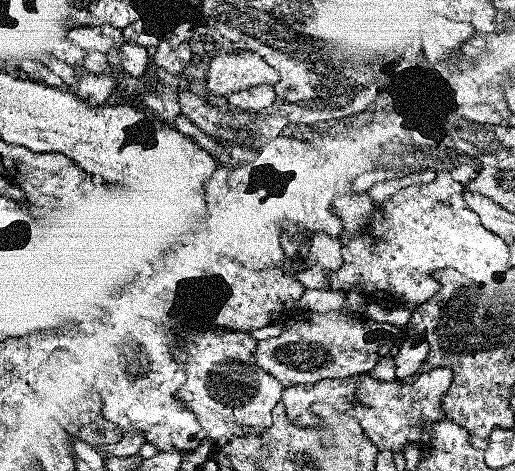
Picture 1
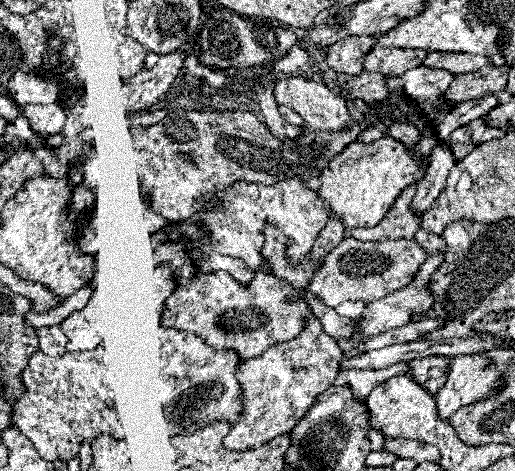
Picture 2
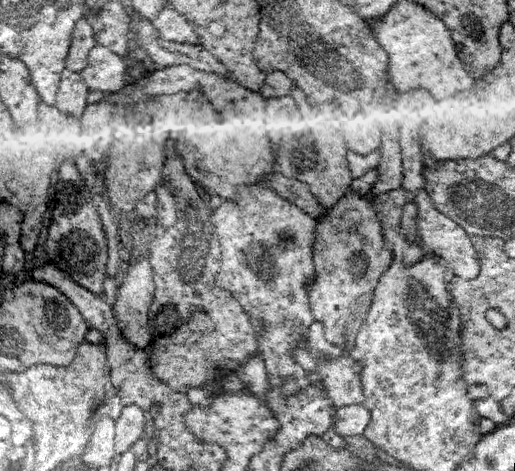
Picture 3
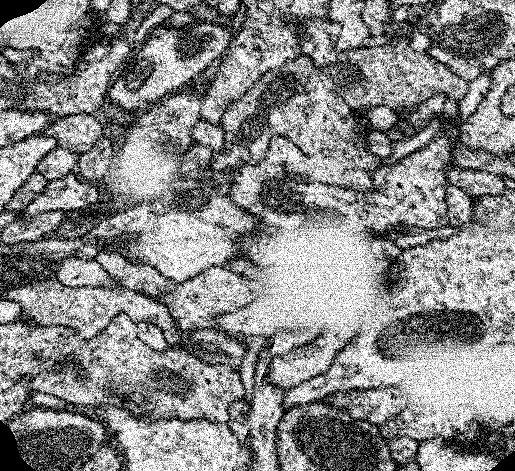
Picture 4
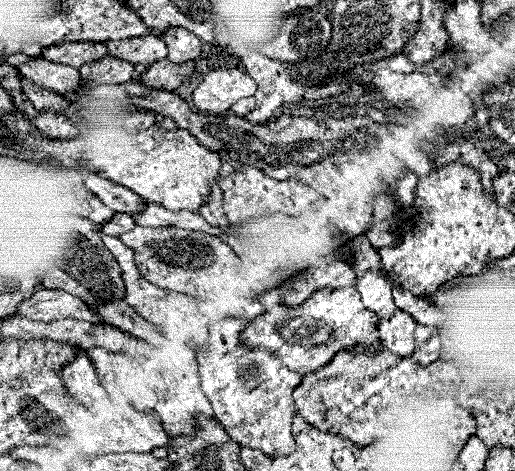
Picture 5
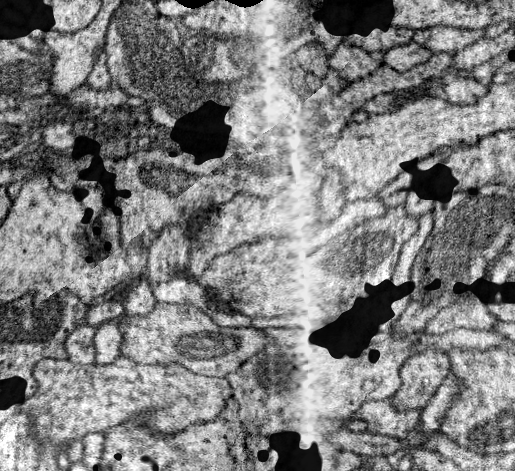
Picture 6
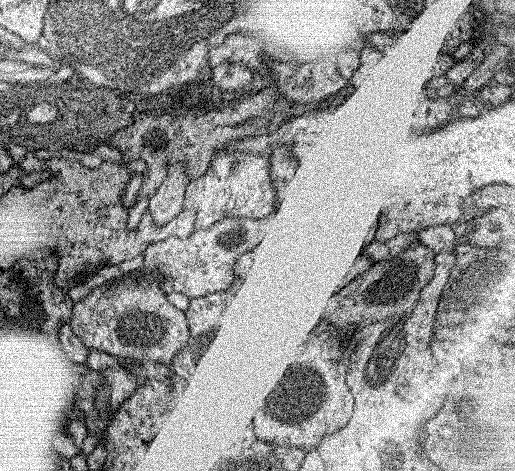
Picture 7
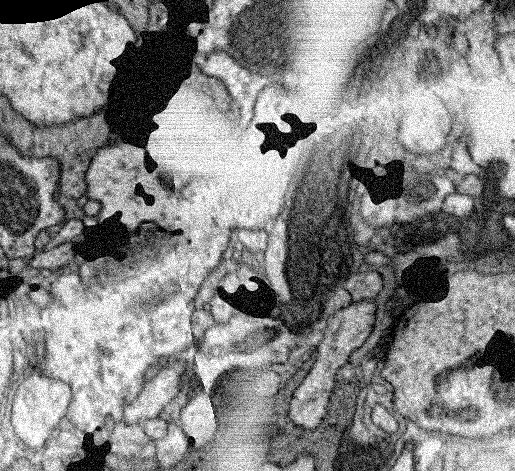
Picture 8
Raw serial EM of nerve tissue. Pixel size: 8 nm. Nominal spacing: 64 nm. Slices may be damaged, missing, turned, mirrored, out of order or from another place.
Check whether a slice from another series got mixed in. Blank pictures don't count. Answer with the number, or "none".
8

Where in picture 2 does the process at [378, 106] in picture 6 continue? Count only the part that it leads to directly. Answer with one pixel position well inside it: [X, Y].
[408, 135]

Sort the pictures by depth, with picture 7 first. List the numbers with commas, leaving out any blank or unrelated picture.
7, 1, 6, 5, 2, 3, 4

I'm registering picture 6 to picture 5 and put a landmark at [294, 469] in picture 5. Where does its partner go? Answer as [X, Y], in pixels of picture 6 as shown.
[241, 459]

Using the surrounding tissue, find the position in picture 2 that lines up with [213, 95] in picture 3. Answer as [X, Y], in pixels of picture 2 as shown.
[407, 188]

